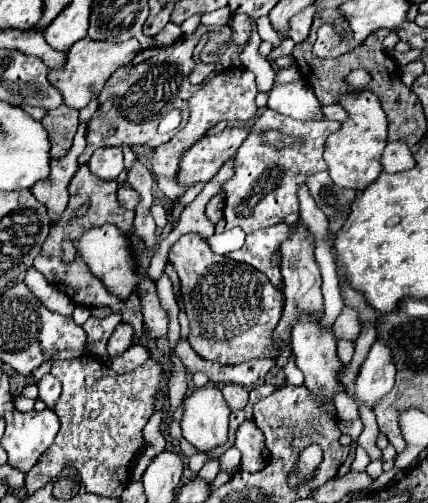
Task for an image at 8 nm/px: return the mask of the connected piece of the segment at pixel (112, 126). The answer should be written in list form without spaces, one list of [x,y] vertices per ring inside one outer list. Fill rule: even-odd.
[[[200,25],[194,33],[182,35],[176,43],[168,47],[150,47],[140,51],[128,65],[120,67],[110,75],[106,81],[102,93],[100,93],[100,103],[106,97],[114,95],[112,109],[108,115],[102,115],[98,119],[92,119],[88,133],[86,133],[86,149],[78,157],[78,163],[88,163],[90,155],[98,147],[108,147],[108,145],[146,145],[146,147],[158,147],[172,139],[172,135],[160,135],[158,133],[158,123],[160,119],[170,113],[172,109],[186,109],[188,97],[198,89],[188,83],[190,73],[194,71],[194,59],[192,51],[198,45],[198,39],[204,31],[204,25]]]

